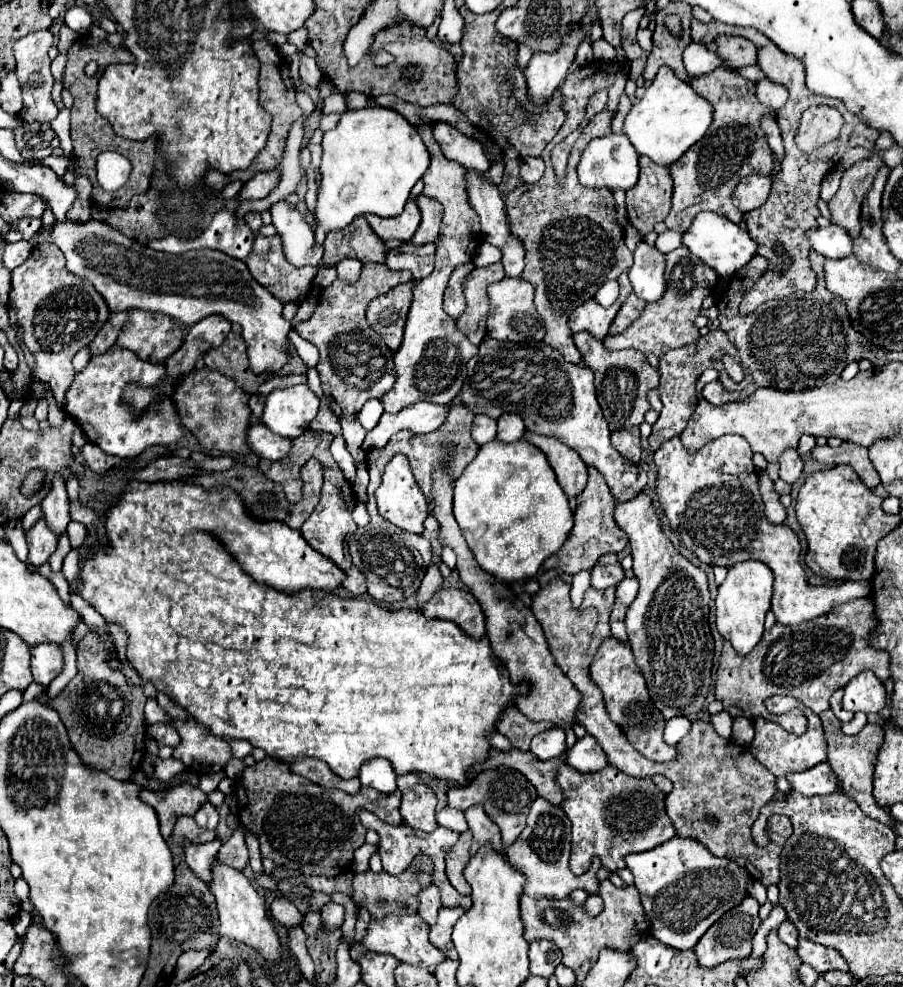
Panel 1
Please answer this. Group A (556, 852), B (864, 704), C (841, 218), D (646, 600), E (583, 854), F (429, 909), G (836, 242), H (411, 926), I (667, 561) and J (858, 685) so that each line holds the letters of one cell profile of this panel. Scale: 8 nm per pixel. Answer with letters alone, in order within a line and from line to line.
A
B J
C
D I
E
F
G
H

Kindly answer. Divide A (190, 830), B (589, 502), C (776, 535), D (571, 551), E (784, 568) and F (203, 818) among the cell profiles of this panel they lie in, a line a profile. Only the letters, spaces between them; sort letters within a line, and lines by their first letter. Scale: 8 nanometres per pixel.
A
B D
C E
F

